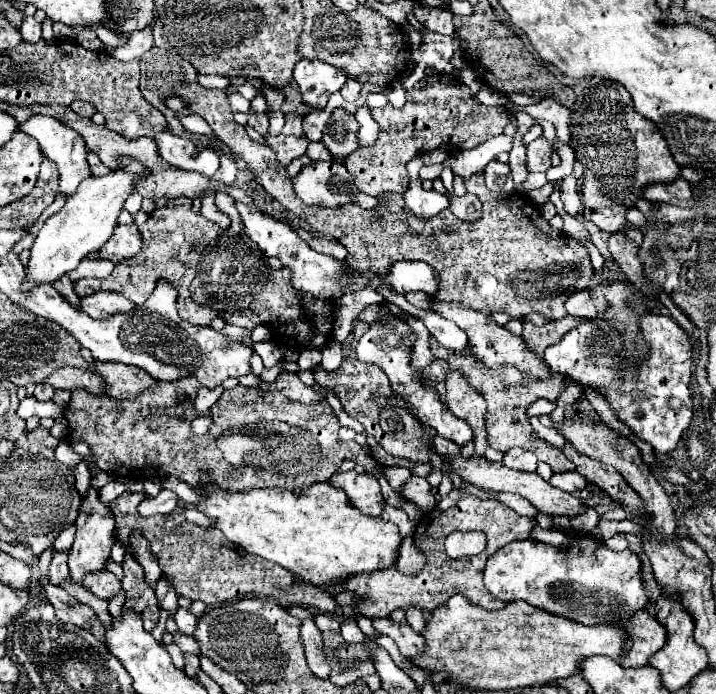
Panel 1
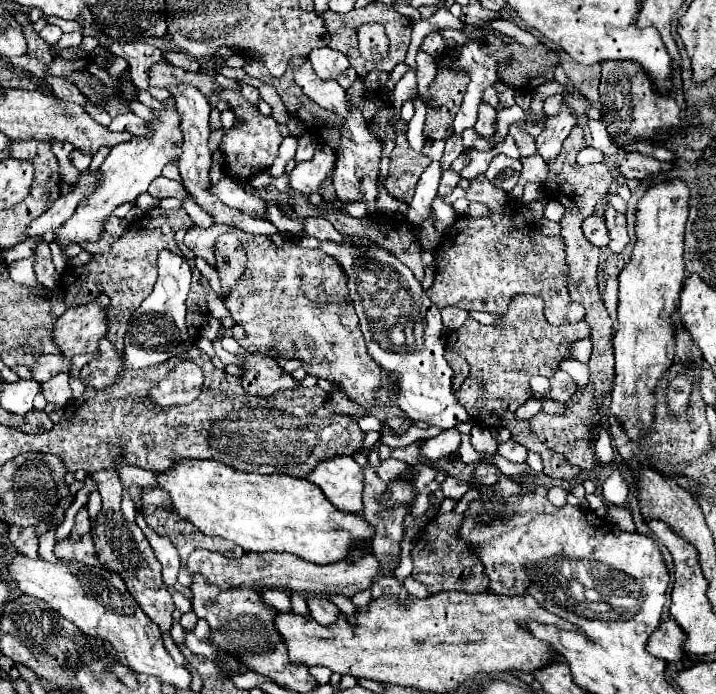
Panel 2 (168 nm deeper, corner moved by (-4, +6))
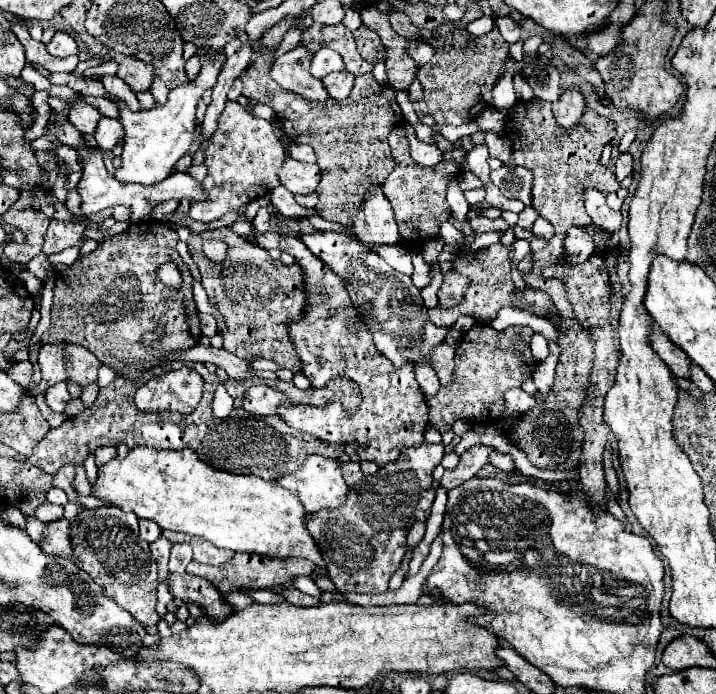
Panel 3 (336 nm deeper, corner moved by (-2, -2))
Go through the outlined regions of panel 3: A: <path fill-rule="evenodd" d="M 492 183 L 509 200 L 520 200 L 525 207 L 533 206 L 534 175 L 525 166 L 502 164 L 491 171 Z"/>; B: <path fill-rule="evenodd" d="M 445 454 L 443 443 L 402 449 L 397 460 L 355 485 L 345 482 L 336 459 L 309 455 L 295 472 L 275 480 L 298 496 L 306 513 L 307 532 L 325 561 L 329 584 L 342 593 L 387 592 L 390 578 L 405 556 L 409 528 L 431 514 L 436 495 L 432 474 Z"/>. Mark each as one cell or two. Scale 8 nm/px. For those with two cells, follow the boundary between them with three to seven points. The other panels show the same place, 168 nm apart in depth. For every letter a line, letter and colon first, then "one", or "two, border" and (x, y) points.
A: one
B: two, border (349, 485), (342, 503), (336, 507), (322, 507), (317, 511), (306, 514)

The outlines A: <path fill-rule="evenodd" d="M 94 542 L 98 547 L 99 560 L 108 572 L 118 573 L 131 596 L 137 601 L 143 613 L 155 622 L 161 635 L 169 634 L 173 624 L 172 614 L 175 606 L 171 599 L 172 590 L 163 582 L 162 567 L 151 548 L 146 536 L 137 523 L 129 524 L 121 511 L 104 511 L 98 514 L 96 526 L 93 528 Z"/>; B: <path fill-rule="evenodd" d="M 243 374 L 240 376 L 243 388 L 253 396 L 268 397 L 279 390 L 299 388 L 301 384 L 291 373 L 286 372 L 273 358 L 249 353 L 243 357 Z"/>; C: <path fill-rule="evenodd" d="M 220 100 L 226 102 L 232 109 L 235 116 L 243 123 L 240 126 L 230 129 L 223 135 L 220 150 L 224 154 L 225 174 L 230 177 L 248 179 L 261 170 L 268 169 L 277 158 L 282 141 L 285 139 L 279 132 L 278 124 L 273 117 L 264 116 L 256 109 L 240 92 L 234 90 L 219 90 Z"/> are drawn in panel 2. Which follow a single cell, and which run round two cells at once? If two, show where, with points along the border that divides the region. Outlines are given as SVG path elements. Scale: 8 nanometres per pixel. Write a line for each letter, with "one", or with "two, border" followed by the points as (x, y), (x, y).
A: one
B: one
C: one

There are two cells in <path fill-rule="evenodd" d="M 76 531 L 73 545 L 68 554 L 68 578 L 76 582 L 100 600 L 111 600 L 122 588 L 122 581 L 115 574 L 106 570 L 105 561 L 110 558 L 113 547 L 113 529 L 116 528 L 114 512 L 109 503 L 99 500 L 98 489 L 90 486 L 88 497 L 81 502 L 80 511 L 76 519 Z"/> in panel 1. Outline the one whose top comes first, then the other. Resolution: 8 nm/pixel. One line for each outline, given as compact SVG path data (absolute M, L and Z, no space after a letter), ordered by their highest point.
M90 486L88 497L81 502L80 511L76 519L76 531L73 545L68 554L68 567L72 582L82 585L83 577L88 573L98 573L106 569L105 561L110 558L111 547L113 547L113 529L116 528L114 512L111 511L109 503L105 504L99 500L98 489Z
M102 569L98 573L88 573L83 577L82 587L89 590L100 600L111 600L122 588L122 581L115 577L115 574Z

